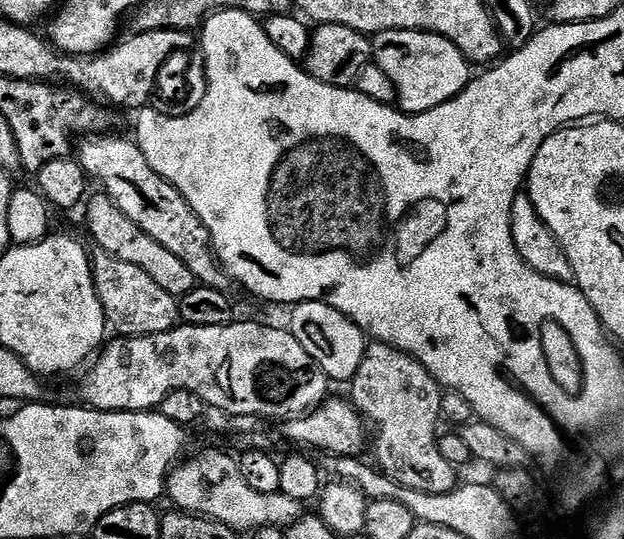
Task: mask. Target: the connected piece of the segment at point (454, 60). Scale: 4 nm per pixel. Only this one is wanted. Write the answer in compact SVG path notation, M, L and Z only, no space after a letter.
M386 30L376 34L371 43L371 57L393 84L398 109L405 114L420 114L445 104L456 98L473 77L472 63L462 52L429 30Z

